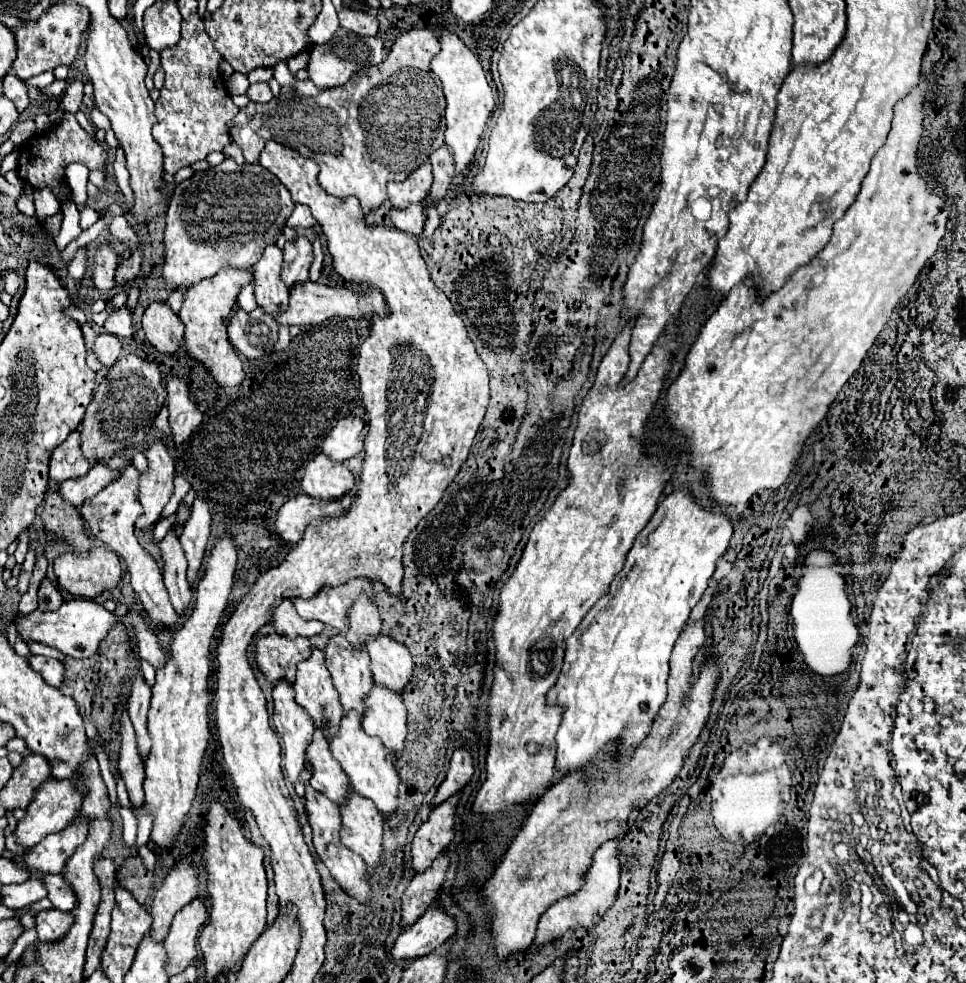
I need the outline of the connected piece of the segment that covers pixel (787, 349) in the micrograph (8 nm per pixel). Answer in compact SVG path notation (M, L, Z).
M922 72L920 82L894 106L888 140L876 152L856 202L834 224L830 242L774 294L762 298L750 276L740 280L708 318L682 374L666 390L662 420L684 434L692 466L708 474L708 490L722 506L746 504L758 490L782 488L802 456L808 436L820 426L830 404L860 368L898 302L938 250L950 210L940 196L928 190L916 160L924 132L922 106L926 92L928 80Z

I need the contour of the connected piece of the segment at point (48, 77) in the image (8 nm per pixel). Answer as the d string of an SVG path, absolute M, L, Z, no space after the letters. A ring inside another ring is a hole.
M46 71L46 72L43 72L42 74L29 78L25 80L24 82L27 86L44 88L50 85L54 81L54 79L55 79L54 74L50 71Z

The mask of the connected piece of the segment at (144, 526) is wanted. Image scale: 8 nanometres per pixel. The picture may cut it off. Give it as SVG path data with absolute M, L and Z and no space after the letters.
M162 440L146 450L148 470L140 474L142 516L136 520L138 530L148 530L160 518L164 506L174 494L174 460Z

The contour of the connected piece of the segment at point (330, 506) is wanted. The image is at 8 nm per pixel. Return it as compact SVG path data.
M300 494L296 498L290 498L276 516L276 530L282 540L286 542L300 542L306 526L320 518L336 518L348 510L342 500L318 500L306 494Z

